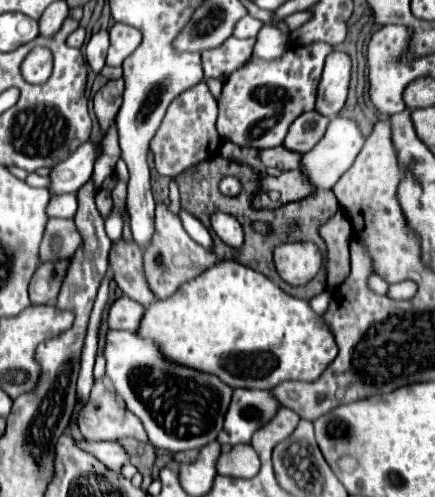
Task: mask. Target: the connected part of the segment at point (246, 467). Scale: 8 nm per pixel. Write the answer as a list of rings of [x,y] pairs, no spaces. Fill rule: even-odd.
[[[238,444],[230,452],[222,452],[216,460],[216,472],[232,478],[254,478],[260,470],[260,458],[248,444]]]

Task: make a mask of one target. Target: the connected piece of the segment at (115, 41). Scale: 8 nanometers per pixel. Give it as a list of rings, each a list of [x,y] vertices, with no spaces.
[[[116,22],[110,28],[110,50],[108,50],[106,64],[122,66],[122,62],[140,46],[140,42],[142,42],[142,34],[136,28]]]

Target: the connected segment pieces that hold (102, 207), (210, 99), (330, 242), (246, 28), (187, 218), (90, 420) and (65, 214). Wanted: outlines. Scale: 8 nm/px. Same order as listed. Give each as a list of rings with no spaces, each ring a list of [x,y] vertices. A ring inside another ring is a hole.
[[[100,190],[98,196],[96,196],[96,206],[100,210],[100,214],[106,218],[108,212],[112,210],[112,196],[110,196],[110,190]]]
[[[206,82],[196,84],[194,88],[182,92],[176,100],[172,100],[158,132],[150,142],[158,174],[174,178],[192,164],[208,160],[208,156],[216,156],[220,144],[220,136],[216,132],[216,114],[218,114],[216,98],[210,94]]]
[[[338,210],[324,228],[320,228],[320,236],[326,242],[328,248],[328,264],[326,264],[326,280],[328,288],[334,290],[338,288],[348,272],[350,272],[350,254],[348,246],[352,240],[352,226],[350,220],[344,218],[344,212]]]
[[[244,16],[244,18],[240,18],[236,22],[232,36],[236,36],[236,38],[250,38],[250,36],[256,36],[260,28],[262,28],[260,20],[256,20],[252,16]]]
[[[180,210],[180,218],[182,218],[182,224],[184,224],[184,228],[190,232],[190,236],[198,242],[198,244],[202,244],[204,248],[208,248],[208,250],[212,250],[212,240],[210,240],[210,234],[208,234],[208,230],[192,216],[192,214],[186,214],[186,212],[182,212]]]
[[[104,380],[94,384],[90,400],[78,416],[78,428],[84,440],[118,440],[130,436],[148,442],[142,422],[118,402],[118,396]]]
[[[64,194],[64,196],[52,196],[48,202],[48,216],[50,218],[74,218],[78,208],[78,200],[74,194]]]

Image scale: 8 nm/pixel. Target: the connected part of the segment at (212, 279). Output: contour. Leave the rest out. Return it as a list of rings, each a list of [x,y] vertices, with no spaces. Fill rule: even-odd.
[[[222,260],[214,264],[210,270],[202,272],[202,276],[184,282],[170,298],[152,302],[144,310],[136,334],[152,340],[160,354],[172,364],[182,364],[186,368],[214,374],[230,388],[250,390],[272,390],[276,384],[288,378],[314,382],[338,354],[332,332],[322,322],[322,318],[310,310],[306,300],[292,298],[264,274],[234,260]]]

